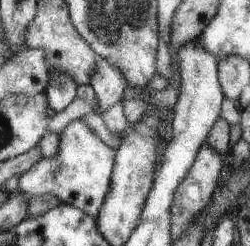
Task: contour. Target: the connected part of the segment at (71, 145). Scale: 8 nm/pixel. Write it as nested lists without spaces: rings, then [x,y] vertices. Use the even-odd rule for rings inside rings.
[[[71,121],[59,133],[60,143],[53,157],[42,158],[20,177],[20,191],[30,197],[55,195],[62,203],[81,209],[88,215],[100,214],[110,189],[117,150],[107,144],[86,122]]]

